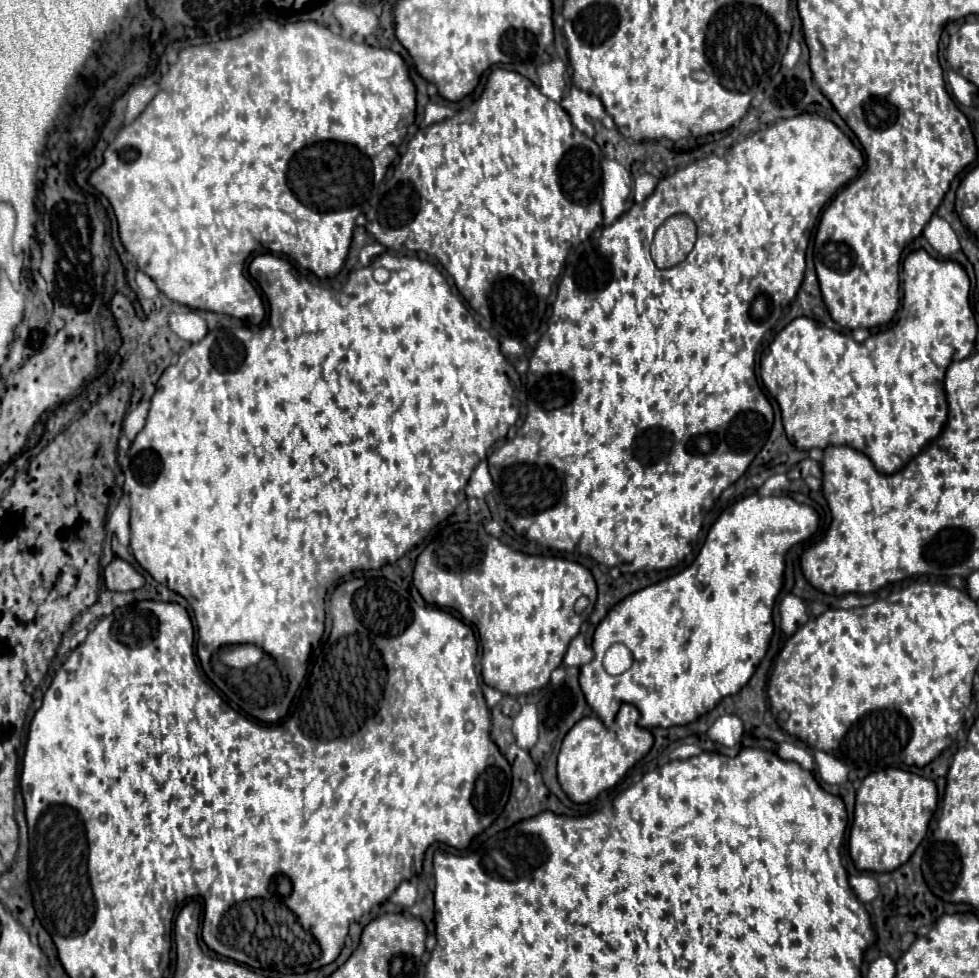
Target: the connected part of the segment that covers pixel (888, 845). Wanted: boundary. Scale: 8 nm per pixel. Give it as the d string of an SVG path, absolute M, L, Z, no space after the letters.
M898 768L868 774L856 792L854 822L848 850L860 872L892 872L902 866L928 832L930 818L938 806L936 784Z

